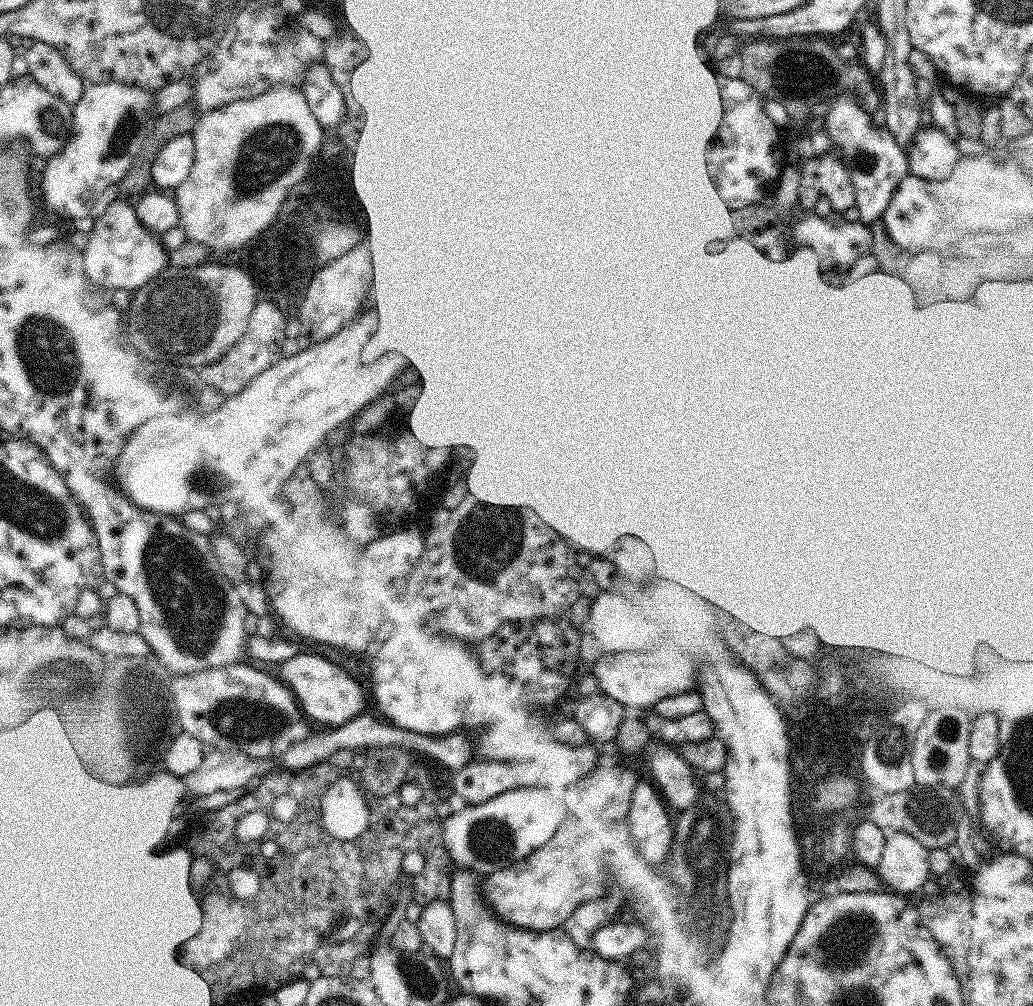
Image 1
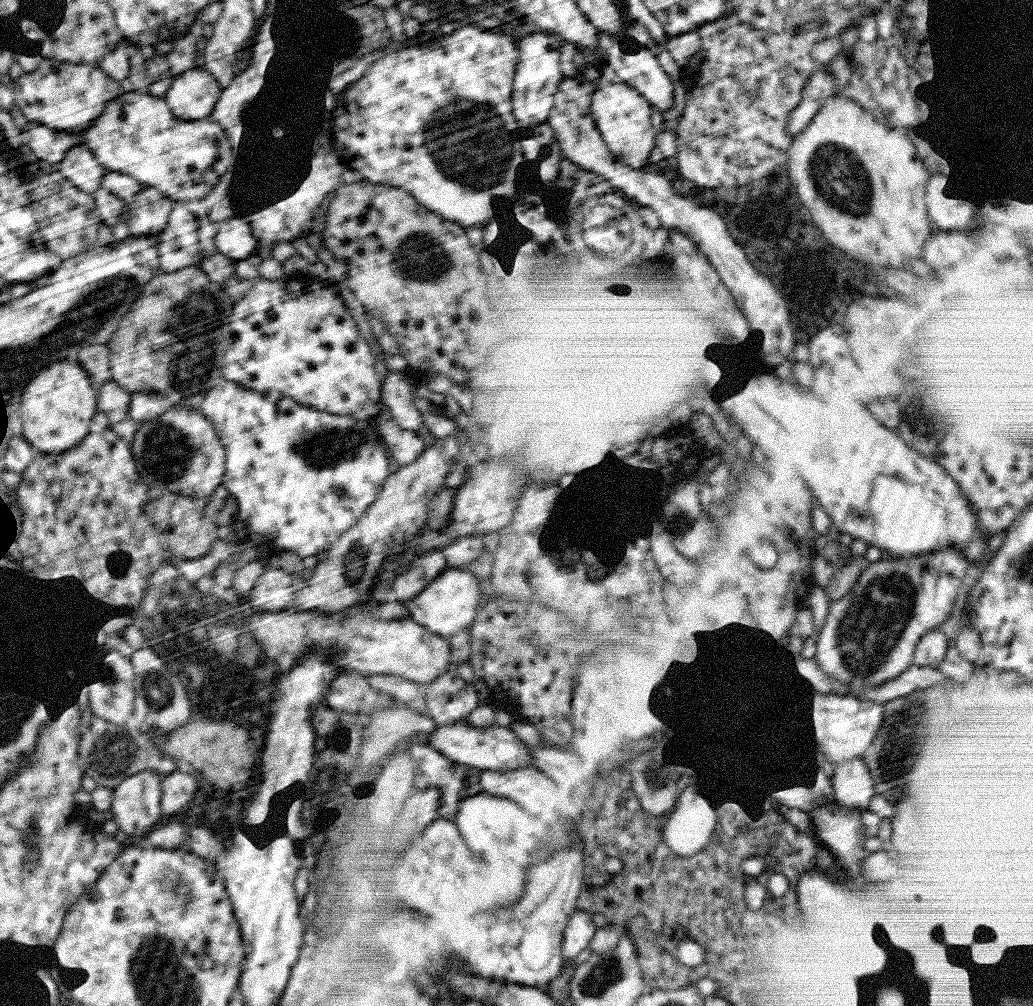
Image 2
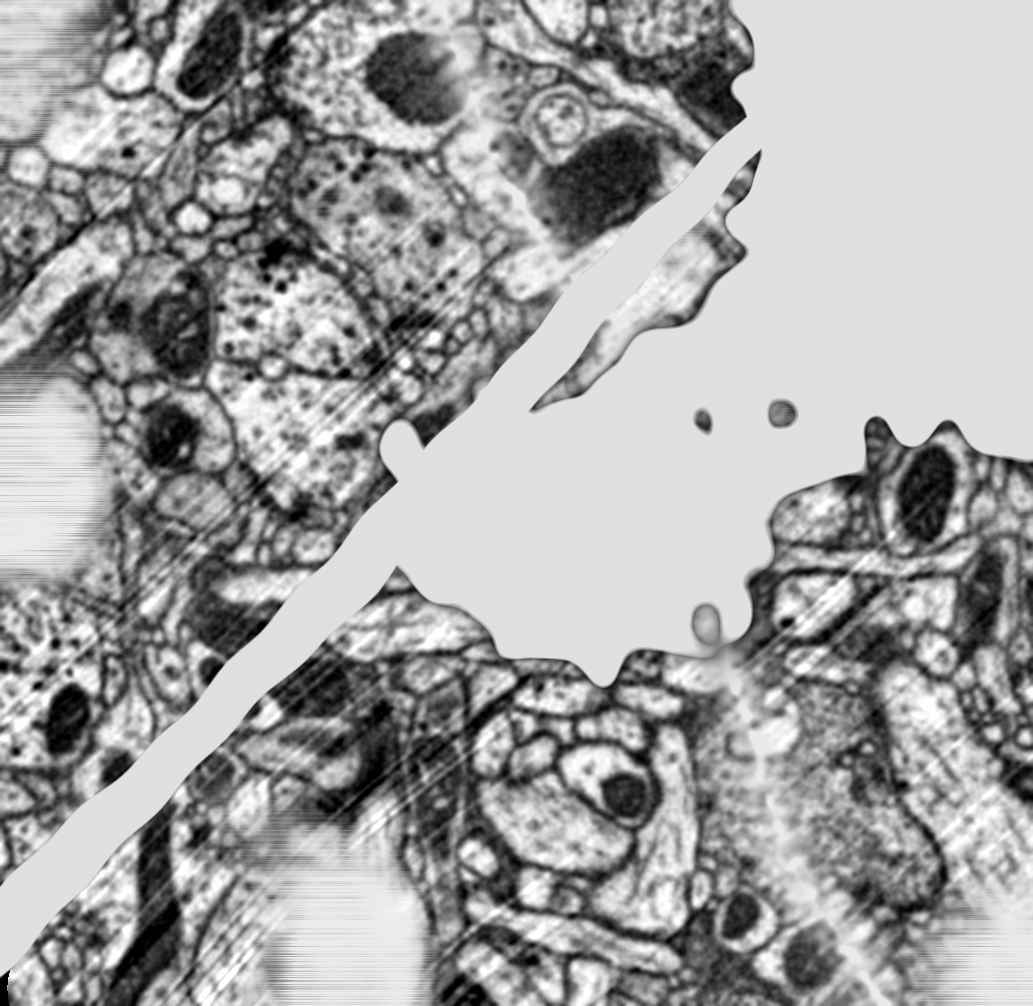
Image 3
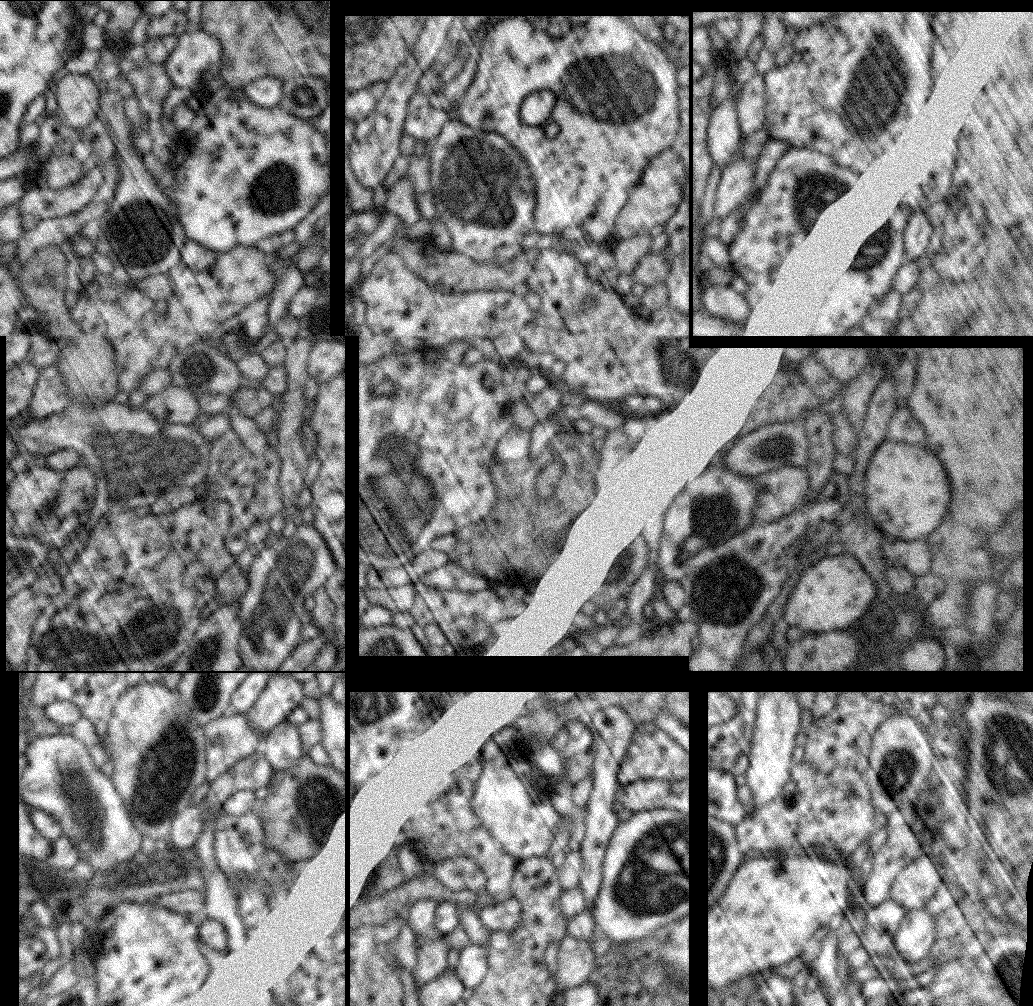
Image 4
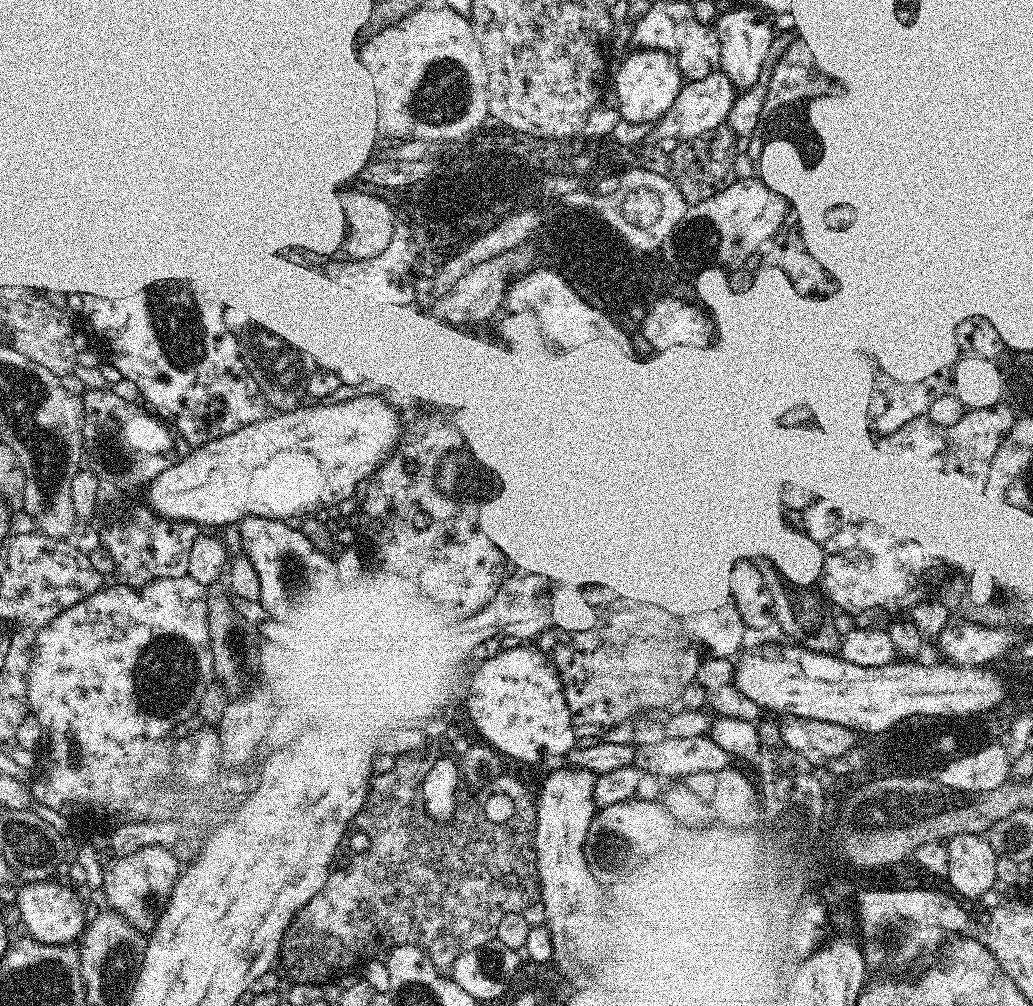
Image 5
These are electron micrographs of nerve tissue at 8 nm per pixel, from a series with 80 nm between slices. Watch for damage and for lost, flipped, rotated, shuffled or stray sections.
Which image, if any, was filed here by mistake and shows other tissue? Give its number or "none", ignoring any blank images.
4

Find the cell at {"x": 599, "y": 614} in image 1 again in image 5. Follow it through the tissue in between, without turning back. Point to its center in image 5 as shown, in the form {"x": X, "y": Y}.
{"x": 708, "y": 616}

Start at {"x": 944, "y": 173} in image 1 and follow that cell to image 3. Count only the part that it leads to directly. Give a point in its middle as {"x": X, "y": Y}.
{"x": 126, "y": 71}

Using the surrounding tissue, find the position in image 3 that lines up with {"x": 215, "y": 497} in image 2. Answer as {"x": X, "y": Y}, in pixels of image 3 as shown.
{"x": 234, "y": 475}

